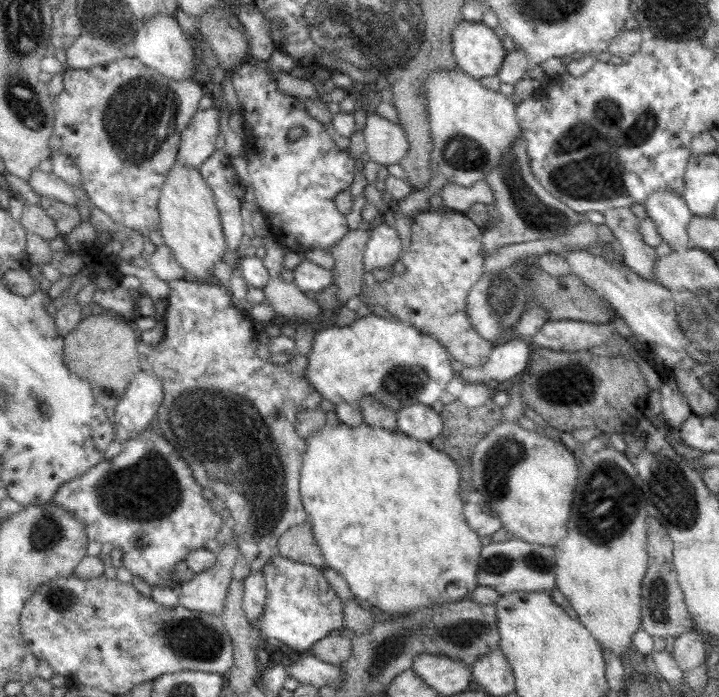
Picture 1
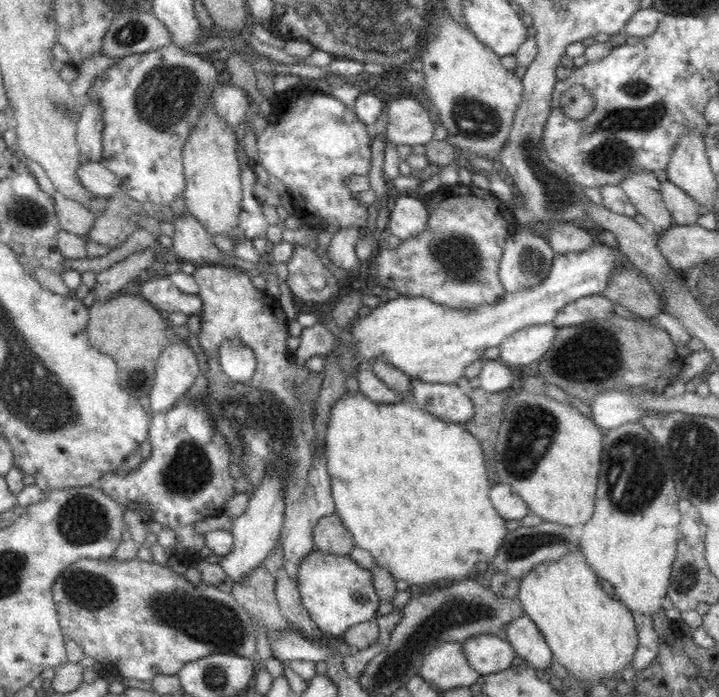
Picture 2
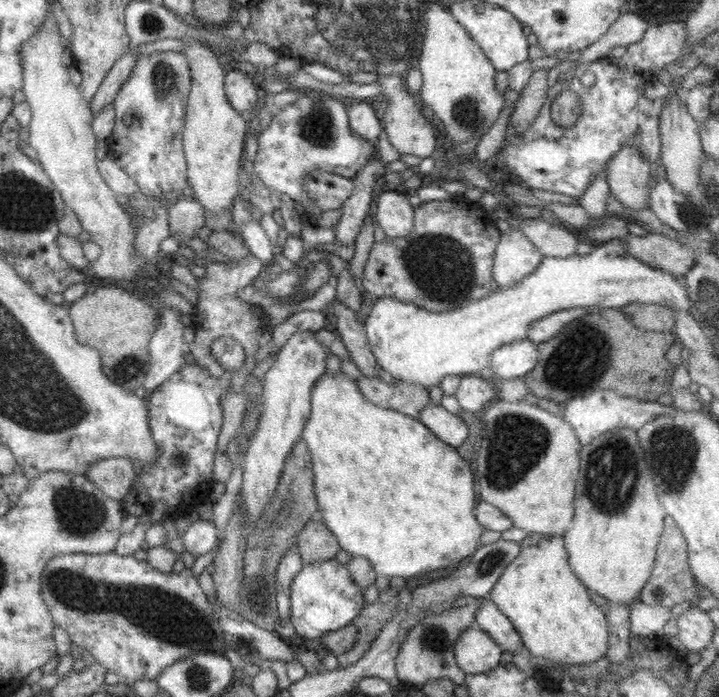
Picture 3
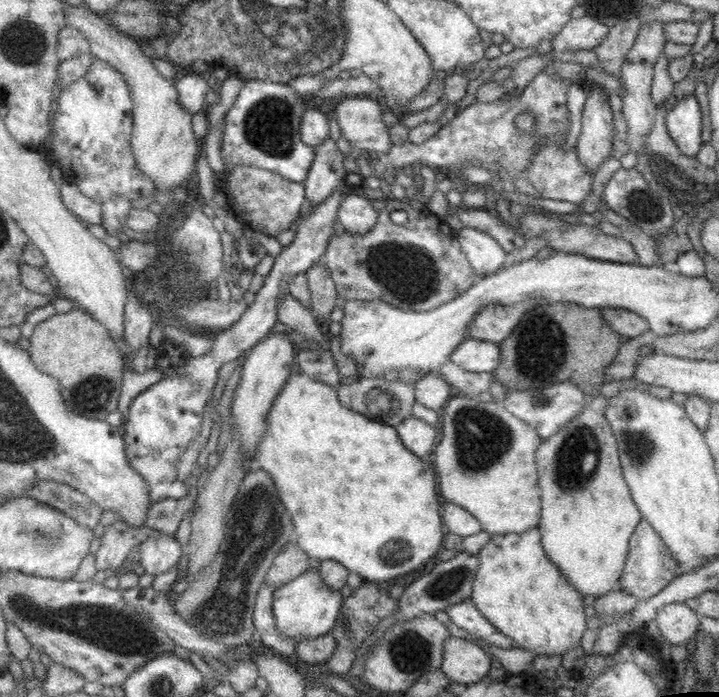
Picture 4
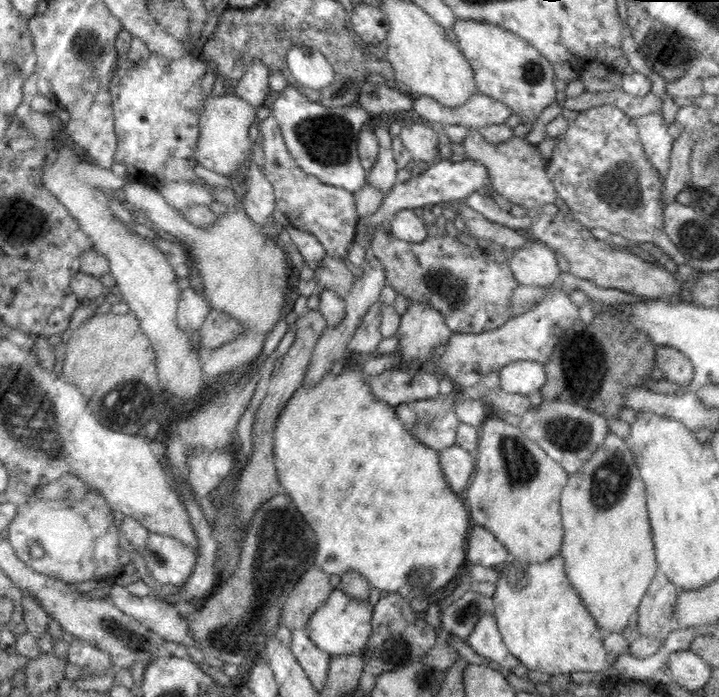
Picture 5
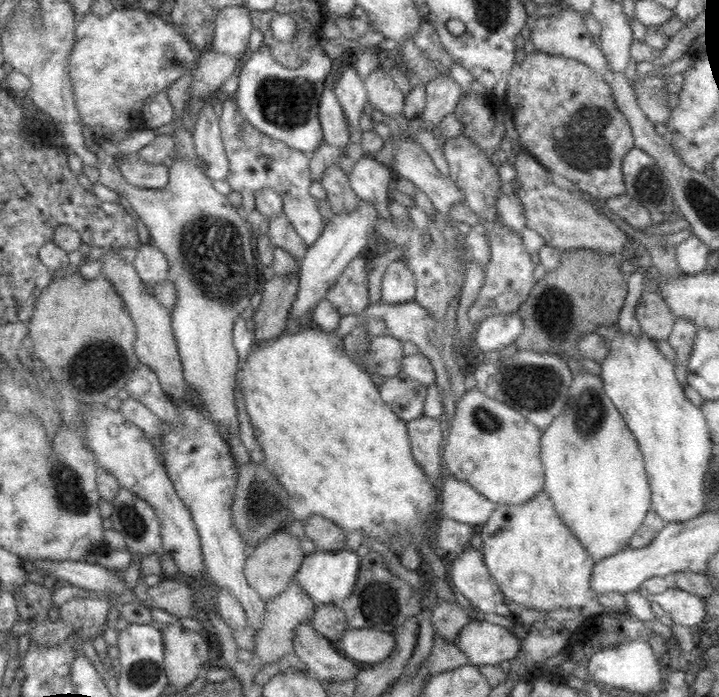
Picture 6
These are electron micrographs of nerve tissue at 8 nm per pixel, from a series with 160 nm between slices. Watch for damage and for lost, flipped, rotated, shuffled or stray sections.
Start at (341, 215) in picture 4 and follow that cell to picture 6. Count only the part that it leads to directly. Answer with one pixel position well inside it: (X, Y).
(368, 180)

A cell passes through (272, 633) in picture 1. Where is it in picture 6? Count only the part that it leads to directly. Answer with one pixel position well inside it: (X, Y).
(327, 578)

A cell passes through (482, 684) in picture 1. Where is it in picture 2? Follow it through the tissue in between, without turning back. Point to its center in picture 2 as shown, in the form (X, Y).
(523, 638)

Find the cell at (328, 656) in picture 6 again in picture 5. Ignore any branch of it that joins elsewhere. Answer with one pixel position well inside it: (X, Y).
(315, 664)

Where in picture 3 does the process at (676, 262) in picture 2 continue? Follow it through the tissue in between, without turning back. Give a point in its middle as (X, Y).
(669, 256)

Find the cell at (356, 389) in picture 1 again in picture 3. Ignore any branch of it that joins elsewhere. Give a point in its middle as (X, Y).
(408, 343)

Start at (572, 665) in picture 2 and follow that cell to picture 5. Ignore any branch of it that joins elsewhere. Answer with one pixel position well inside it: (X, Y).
(542, 621)

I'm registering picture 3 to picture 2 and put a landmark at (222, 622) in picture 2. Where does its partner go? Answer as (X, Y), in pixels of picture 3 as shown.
(208, 628)

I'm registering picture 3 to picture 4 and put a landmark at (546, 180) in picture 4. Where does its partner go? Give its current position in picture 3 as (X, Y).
(589, 179)

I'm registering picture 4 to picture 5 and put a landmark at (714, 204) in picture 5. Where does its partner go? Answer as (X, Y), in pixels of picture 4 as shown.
(655, 159)

